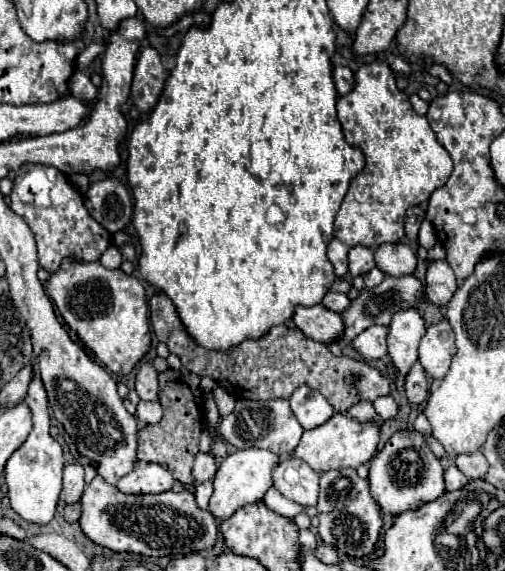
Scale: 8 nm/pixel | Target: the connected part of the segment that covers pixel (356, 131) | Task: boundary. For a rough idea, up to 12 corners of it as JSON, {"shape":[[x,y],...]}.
{"shape":[[386,61],[338,99],[366,165],[334,221],[348,247],[404,239],[452,173]]}

